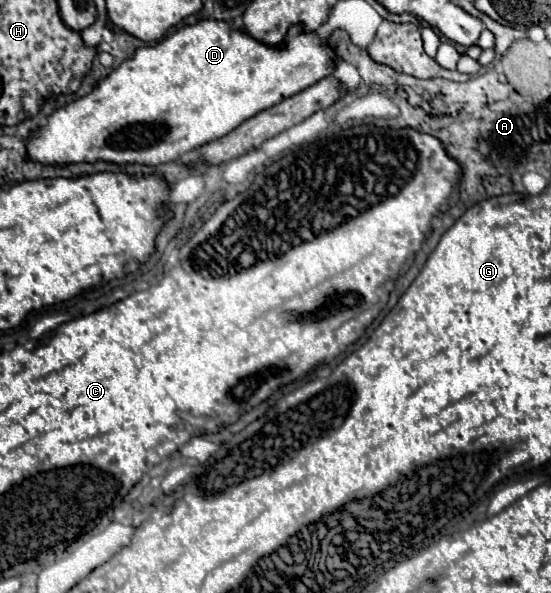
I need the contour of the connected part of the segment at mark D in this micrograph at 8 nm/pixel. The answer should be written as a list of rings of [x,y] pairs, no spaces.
[[[200,20],[194,26],[176,30],[158,44],[138,48],[132,58],[124,60],[100,80],[90,94],[56,108],[48,116],[48,124],[30,134],[28,156],[40,160],[40,164],[94,164],[98,160],[110,164],[166,164],[202,144],[226,136],[254,114],[326,78],[332,74],[332,60],[332,48],[320,44],[316,34],[302,32],[300,26],[292,26],[286,36],[286,48],[276,50],[240,32],[230,22]]]

